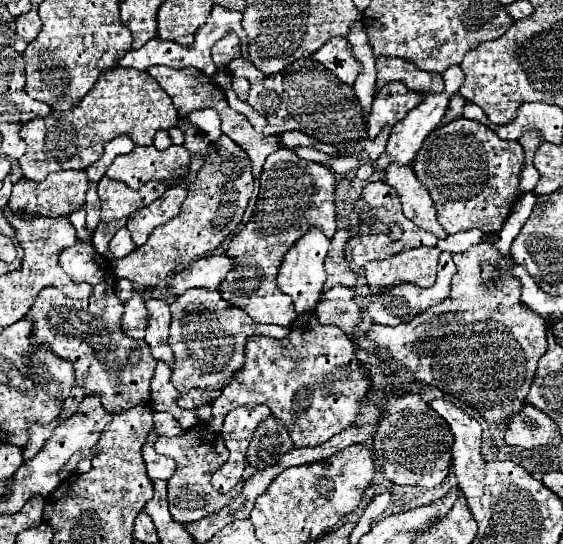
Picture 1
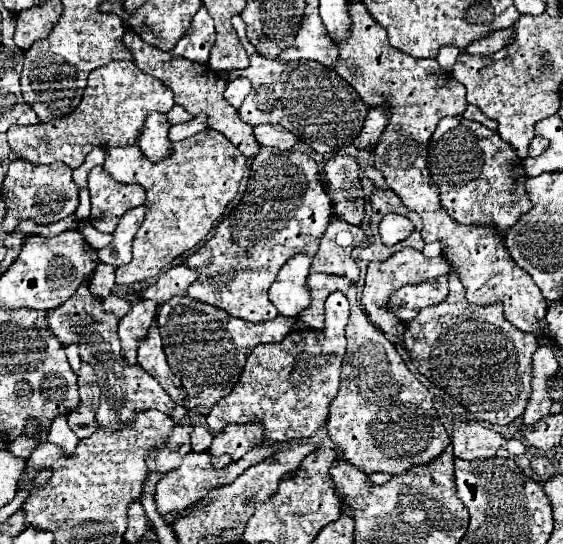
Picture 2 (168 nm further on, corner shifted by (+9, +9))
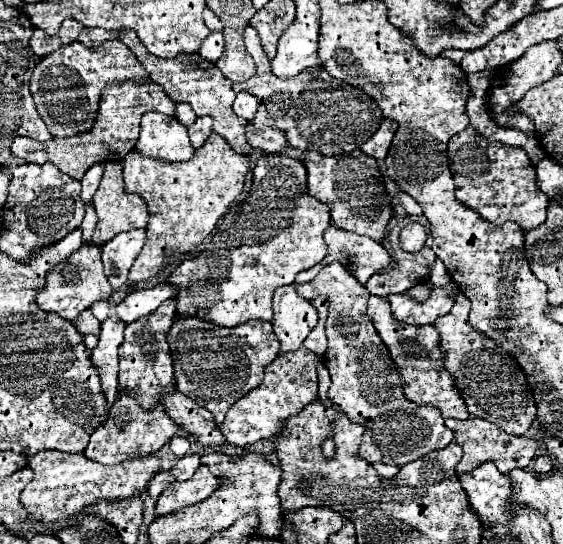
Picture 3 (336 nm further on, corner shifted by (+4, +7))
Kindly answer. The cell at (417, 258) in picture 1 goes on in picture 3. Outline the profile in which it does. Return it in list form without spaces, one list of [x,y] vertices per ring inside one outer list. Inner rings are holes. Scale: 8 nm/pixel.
[[[371,296],[367,304],[367,314],[375,324],[377,334],[381,336],[383,344],[387,346],[391,360],[397,368],[397,372],[403,378],[403,390],[405,398],[409,398],[415,404],[429,404],[441,410],[443,418],[455,418],[455,420],[467,420],[469,412],[467,406],[455,388],[453,376],[445,370],[443,356],[441,356],[441,346],[439,346],[439,332],[433,326],[411,326],[411,324],[401,324],[393,318],[389,312],[389,302],[379,296]]]

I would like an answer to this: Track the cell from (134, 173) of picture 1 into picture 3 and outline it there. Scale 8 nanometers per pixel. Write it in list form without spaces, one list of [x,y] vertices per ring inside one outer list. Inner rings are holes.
[[[215,132],[191,160],[165,164],[163,160],[153,160],[133,150],[123,158],[121,164],[125,192],[141,196],[149,208],[147,242],[131,266],[131,282],[141,282],[149,276],[155,276],[165,268],[167,258],[175,254],[187,254],[199,246],[241,194],[245,176],[249,172],[249,158],[229,148],[229,144]]]

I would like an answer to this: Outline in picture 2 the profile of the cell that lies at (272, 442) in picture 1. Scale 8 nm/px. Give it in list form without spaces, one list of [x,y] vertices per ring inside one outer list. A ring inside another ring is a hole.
[[[262,442],[262,444],[254,446],[250,452],[246,452],[244,458],[240,458],[238,462],[232,462],[228,454],[216,457],[212,456],[210,452],[188,452],[188,454],[182,458],[180,468],[166,472],[166,474],[160,478],[160,482],[156,484],[156,504],[158,504],[158,512],[164,516],[164,514],[170,514],[170,512],[188,508],[190,504],[198,502],[202,496],[206,496],[212,488],[220,488],[220,486],[232,484],[238,474],[242,474],[242,472],[244,472],[246,468],[250,468],[252,464],[258,464],[258,462],[262,462],[264,458],[270,458],[276,450],[278,450],[278,446],[274,446],[274,444],[264,444],[264,442]]]

